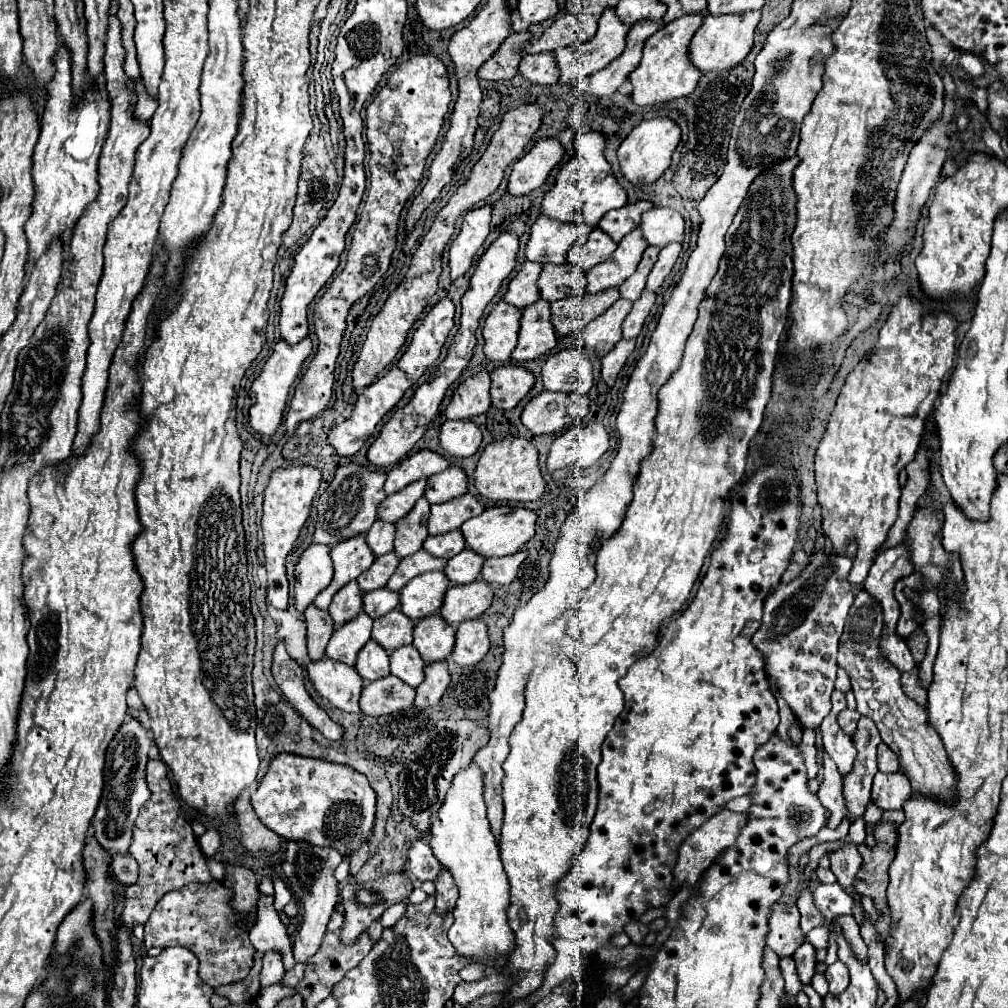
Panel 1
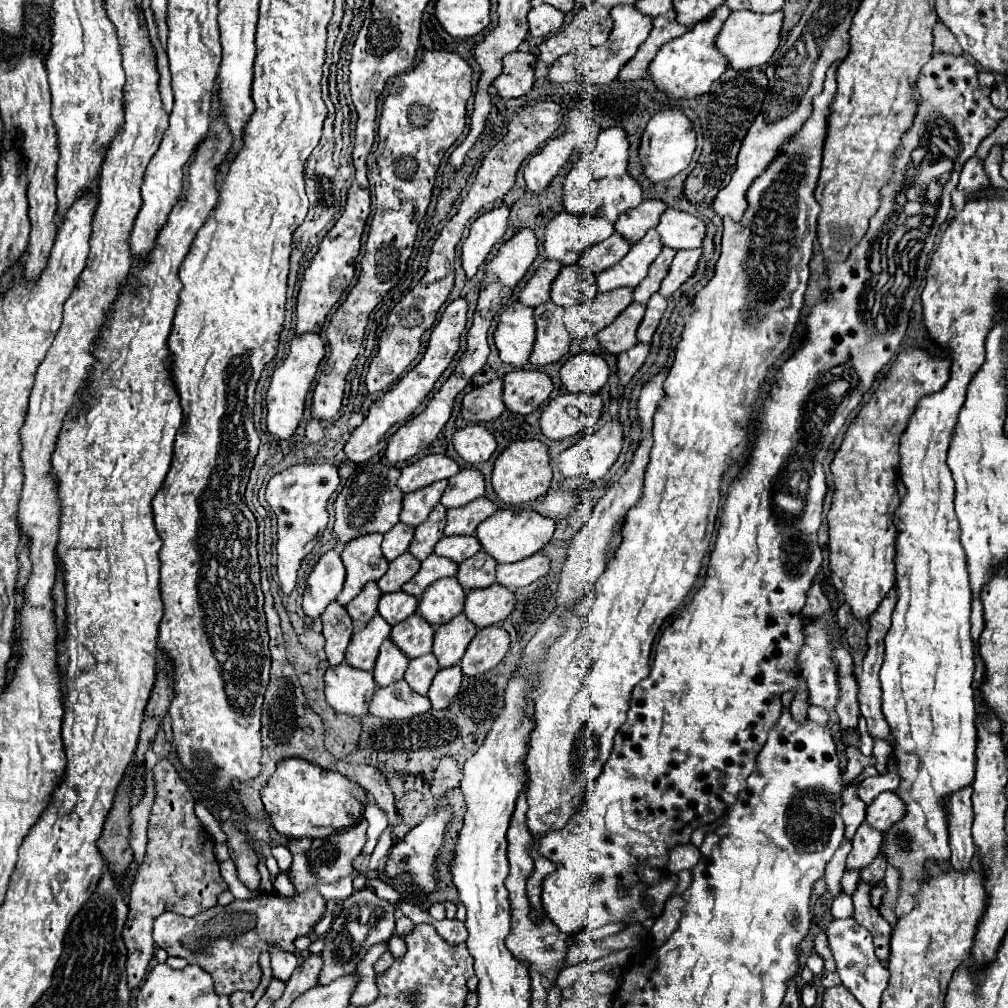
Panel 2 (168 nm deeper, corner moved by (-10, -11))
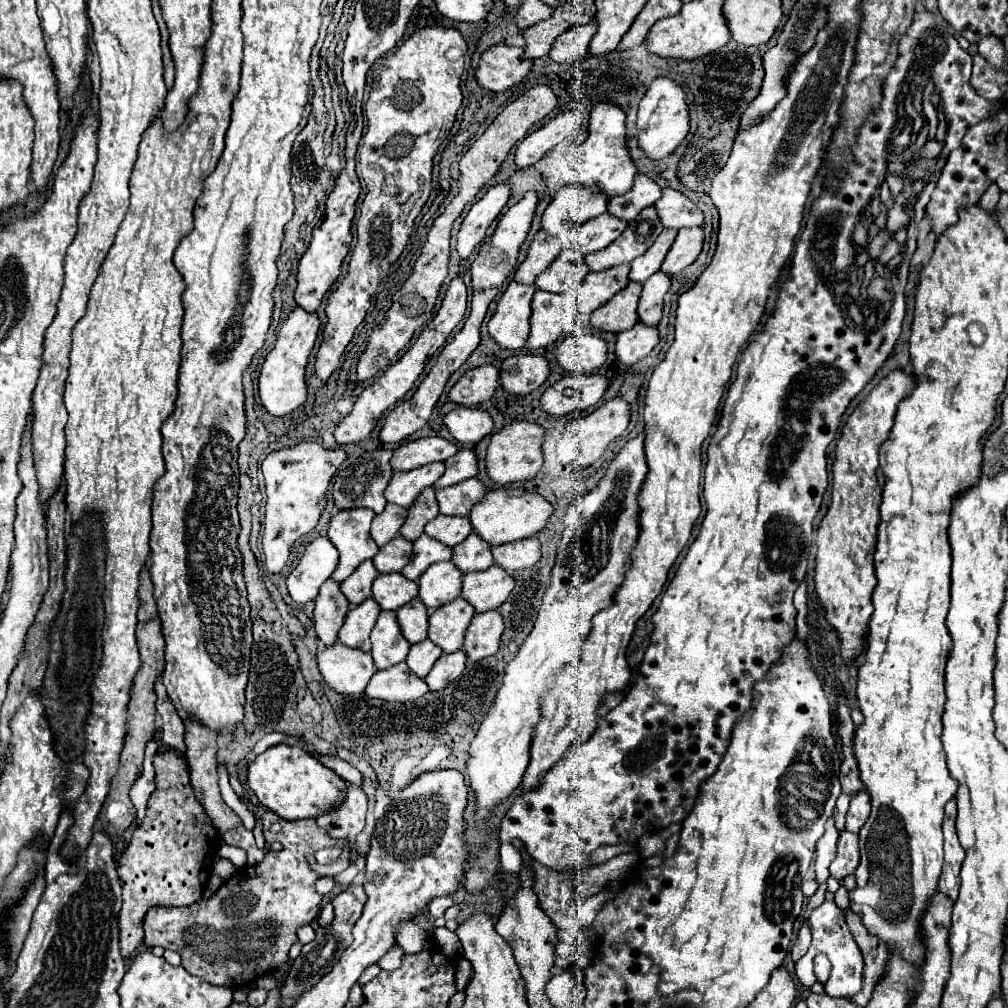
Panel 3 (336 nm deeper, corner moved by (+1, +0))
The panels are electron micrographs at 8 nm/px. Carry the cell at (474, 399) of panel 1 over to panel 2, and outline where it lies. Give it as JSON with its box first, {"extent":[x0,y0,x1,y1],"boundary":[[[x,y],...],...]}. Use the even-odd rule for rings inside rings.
{"extent":[462,380,506,424],"boundary":[[[492,380],[462,398],[462,418],[468,424],[482,424],[496,420],[506,408],[502,402],[502,380]]]}

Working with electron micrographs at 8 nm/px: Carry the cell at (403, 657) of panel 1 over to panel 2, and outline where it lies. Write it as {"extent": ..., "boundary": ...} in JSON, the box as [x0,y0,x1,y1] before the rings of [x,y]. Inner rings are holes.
{"extent":[404,654,440,694],"boundary":[[[424,654],[420,658],[414,658],[410,660],[408,664],[408,670],[404,674],[404,680],[408,682],[408,686],[418,692],[418,694],[426,694],[430,684],[432,684],[432,678],[436,676],[436,672],[440,670],[434,654]]]}

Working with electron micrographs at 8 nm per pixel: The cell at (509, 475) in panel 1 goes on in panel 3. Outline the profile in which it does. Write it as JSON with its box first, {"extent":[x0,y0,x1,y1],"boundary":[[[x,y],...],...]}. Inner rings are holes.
{"extent":[487,421,543,485],"boundary":[[[515,421],[505,425],[501,431],[491,435],[491,443],[487,447],[487,475],[491,481],[507,485],[513,481],[533,479],[543,465],[543,427],[531,421]]]}

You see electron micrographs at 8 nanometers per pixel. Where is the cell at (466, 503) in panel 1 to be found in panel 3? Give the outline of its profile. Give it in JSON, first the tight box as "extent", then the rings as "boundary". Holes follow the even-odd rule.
{"extent":[435,477,485,515],"boundary":[[[473,477],[465,479],[457,485],[449,485],[443,489],[435,489],[437,501],[439,501],[439,511],[443,515],[469,515],[471,507],[483,499],[485,495],[485,485]]]}

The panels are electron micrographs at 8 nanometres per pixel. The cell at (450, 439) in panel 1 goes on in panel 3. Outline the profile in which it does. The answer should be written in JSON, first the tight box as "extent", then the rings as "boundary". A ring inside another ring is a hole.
{"extent":[443,407,493,443],"boundary":[[[457,407],[451,413],[447,413],[443,421],[445,421],[449,433],[459,443],[477,443],[493,431],[493,419],[483,409]]]}

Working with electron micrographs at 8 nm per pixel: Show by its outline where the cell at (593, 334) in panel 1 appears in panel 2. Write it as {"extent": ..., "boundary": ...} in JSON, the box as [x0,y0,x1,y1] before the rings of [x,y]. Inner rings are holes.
{"extent":[600,302,646,354],"boundary":[[[632,302],[610,326],[606,326],[600,334],[600,346],[610,354],[620,354],[630,350],[636,344],[636,328],[644,316],[646,306]]]}

